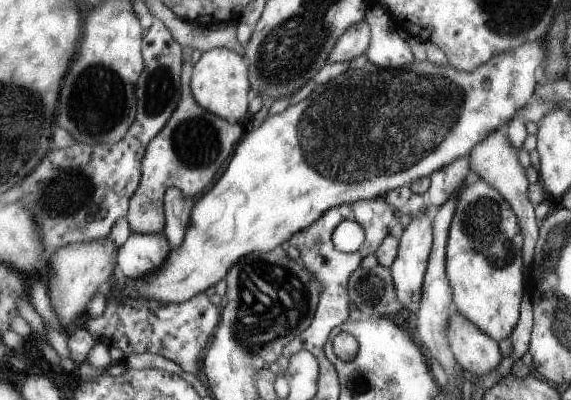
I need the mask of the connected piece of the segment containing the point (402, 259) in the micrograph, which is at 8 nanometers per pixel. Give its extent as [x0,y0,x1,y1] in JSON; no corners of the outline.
[391,209,435,314]

